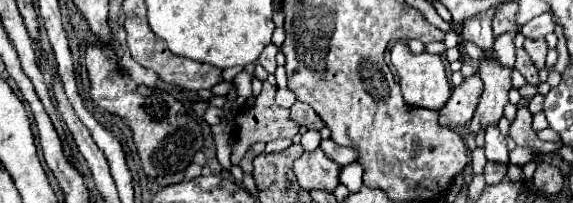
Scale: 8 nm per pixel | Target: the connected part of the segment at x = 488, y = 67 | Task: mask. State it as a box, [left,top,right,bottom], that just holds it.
[468,52,512,134]

